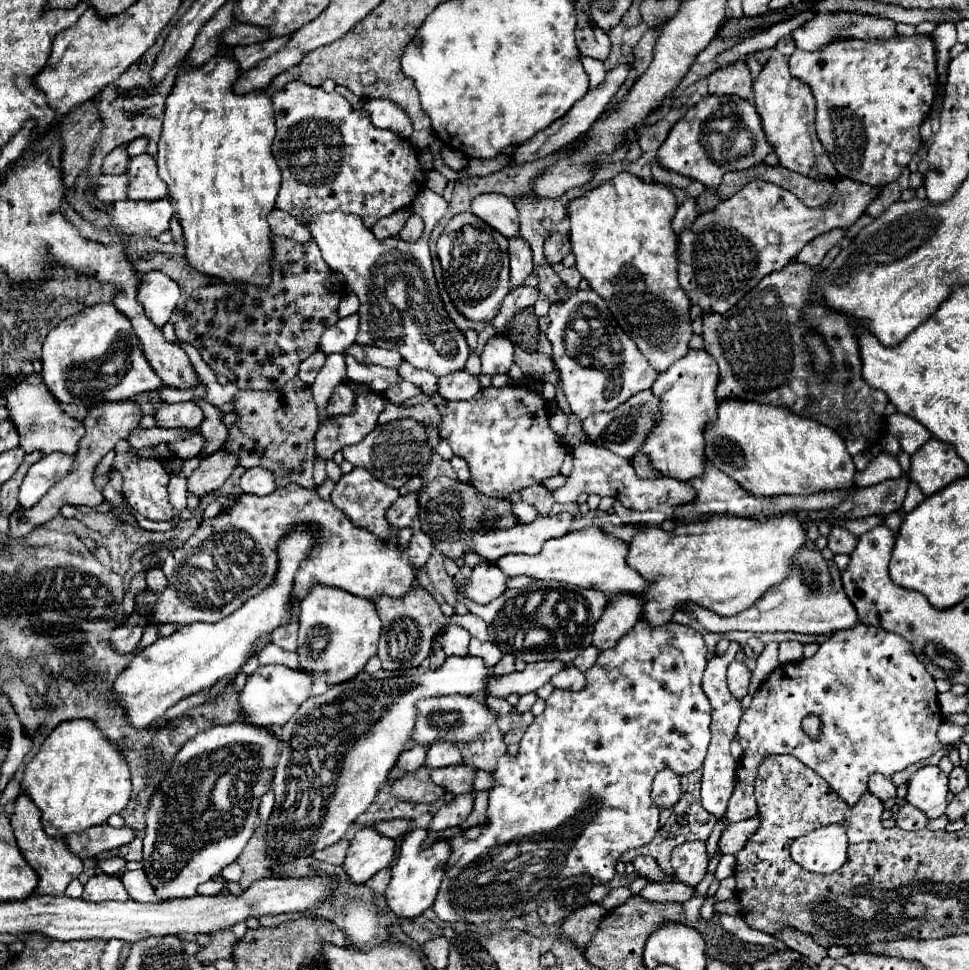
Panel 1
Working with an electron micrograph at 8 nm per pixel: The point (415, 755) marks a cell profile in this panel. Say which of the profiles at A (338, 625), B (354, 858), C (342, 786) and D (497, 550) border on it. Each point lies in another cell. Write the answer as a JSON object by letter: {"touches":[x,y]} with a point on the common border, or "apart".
{"A":"apart","B":"apart","C":{"touches":[397,760]},"D":"apart"}

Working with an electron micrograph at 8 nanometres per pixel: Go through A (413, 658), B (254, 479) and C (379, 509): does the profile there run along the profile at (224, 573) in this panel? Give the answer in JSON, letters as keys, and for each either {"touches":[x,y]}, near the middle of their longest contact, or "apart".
{"A":{"touches":[392,595]},"B":{"touches":[260,495]},"C":{"touches":[357,525]}}

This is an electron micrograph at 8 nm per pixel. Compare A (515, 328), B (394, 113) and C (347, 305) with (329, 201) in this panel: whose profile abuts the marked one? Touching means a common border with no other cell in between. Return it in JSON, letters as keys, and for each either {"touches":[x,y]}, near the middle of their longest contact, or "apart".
{"A":"apart","B":{"touches":[382,128]},"C":"apart"}

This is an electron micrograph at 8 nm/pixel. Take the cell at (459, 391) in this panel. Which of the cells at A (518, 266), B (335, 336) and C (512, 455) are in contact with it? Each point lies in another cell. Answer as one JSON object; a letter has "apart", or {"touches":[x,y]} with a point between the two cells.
{"A":"apart","B":"apart","C":{"touches":[466,399]}}

